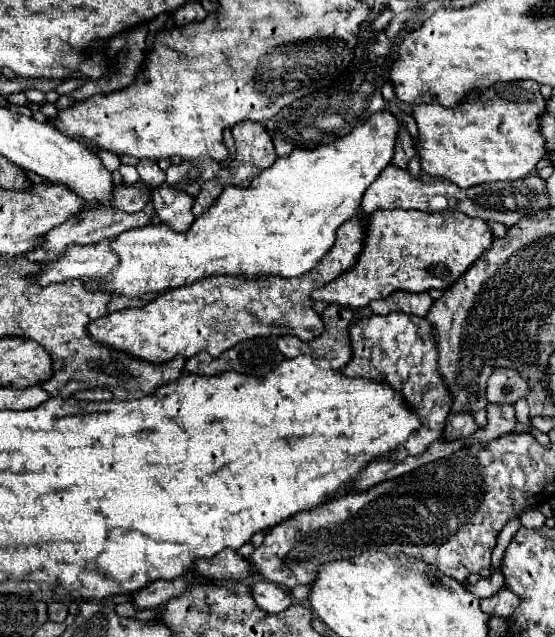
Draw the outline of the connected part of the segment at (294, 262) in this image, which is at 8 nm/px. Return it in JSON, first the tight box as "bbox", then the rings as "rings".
{"bbox":[32,110,398,298],"rings":[[[382,110],[370,116],[366,124],[356,126],[348,136],[334,140],[332,144],[318,146],[314,150],[294,150],[290,156],[278,158],[270,168],[262,170],[248,188],[226,186],[218,200],[194,220],[186,232],[174,232],[166,224],[148,224],[144,228],[122,232],[118,238],[110,238],[92,246],[72,244],[64,256],[52,262],[38,262],[42,268],[40,276],[32,276],[38,286],[50,282],[62,282],[68,278],[82,280],[88,290],[104,290],[114,296],[142,298],[144,294],[162,294],[180,286],[194,284],[210,276],[302,276],[312,270],[318,260],[332,248],[336,228],[350,220],[360,210],[364,190],[378,178],[382,168],[394,156],[394,142],[398,132],[398,120],[390,112]]]}

